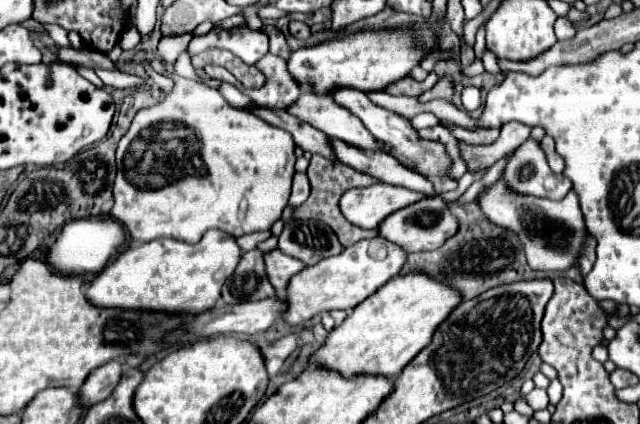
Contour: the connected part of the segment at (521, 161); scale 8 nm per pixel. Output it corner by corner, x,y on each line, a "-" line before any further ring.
534,139
524,141
516,149
502,177
514,191
534,197
562,199
572,189
572,183
564,175
550,171
544,151

